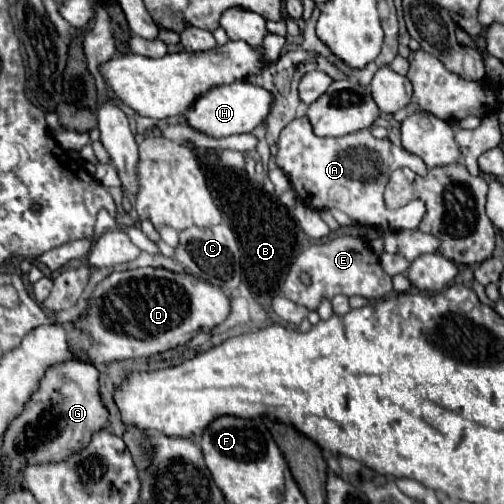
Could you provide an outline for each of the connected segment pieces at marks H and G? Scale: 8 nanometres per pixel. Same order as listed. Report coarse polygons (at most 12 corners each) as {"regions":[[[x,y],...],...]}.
{"regions":[[[247,80],[215,86],[185,112],[211,138],[251,132],[273,96]],[[93,364],[49,368],[3,436],[7,474],[65,460],[107,410]]]}

